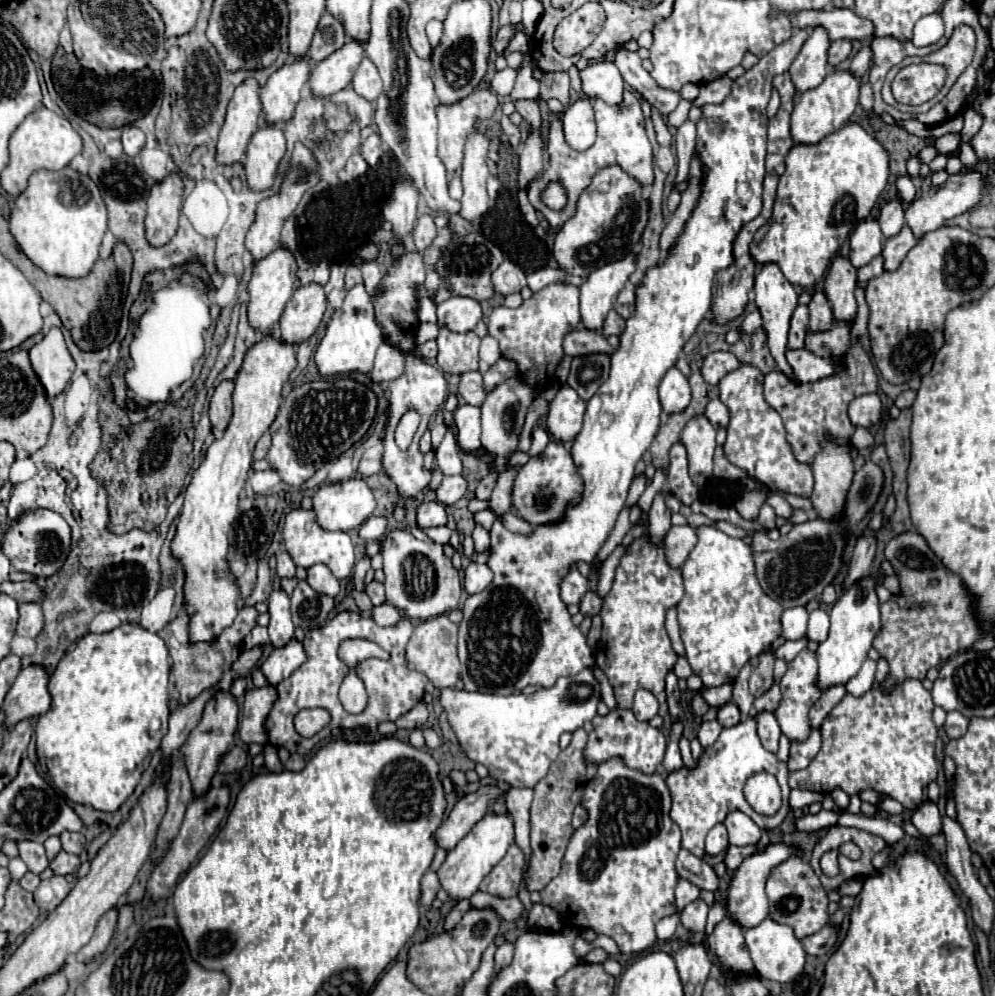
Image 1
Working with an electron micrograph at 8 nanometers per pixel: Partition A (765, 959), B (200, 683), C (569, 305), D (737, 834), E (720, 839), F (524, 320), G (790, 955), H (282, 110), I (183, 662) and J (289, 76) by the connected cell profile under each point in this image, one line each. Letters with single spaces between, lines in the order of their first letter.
A G
B I
C F
D
E
H J

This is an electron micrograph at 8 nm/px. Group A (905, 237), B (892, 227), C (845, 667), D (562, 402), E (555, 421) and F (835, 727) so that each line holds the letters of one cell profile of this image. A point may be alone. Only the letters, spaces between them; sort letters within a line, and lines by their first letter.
A
B
C
D E
F

